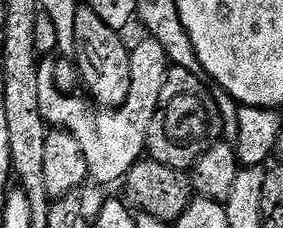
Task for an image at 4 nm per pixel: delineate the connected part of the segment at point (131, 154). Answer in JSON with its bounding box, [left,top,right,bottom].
[40,35,172,185]

